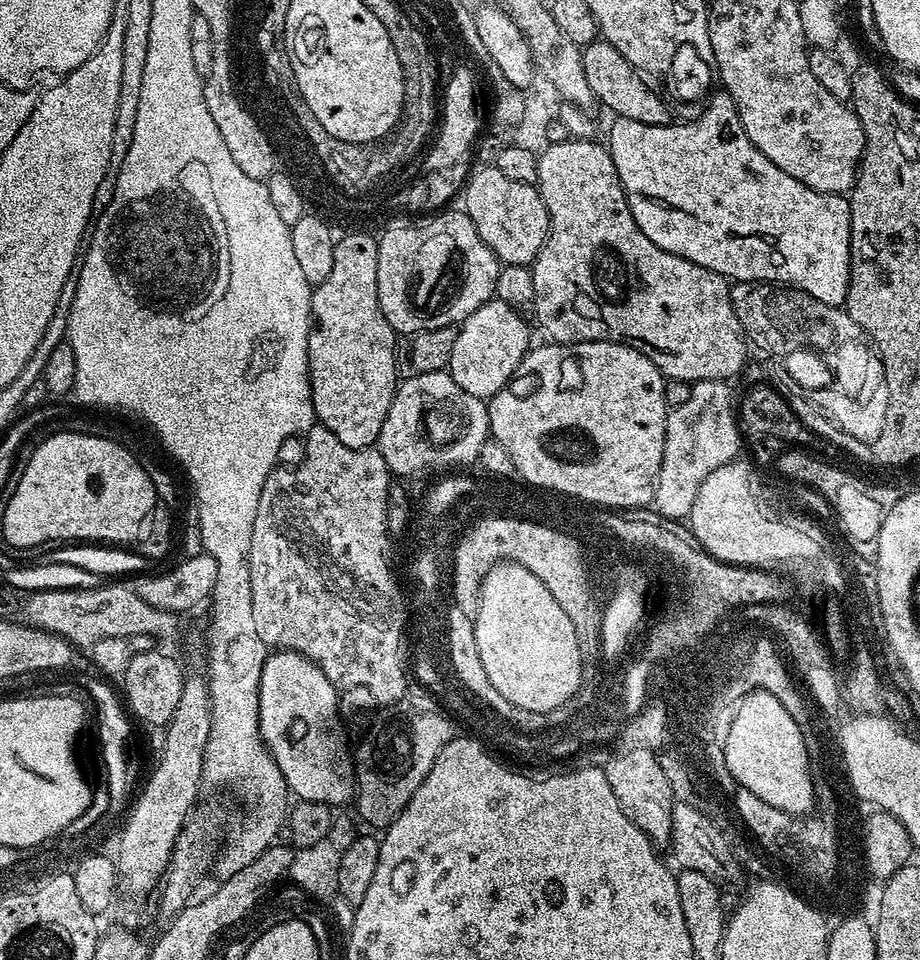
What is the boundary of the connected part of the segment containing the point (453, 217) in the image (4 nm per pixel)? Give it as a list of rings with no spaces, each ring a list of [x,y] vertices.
[[[440,210],[435,214],[416,214],[411,218],[404,218],[408,220],[396,220],[392,225],[389,226],[388,229],[385,230],[384,233],[379,233],[378,236],[378,302],[380,303],[380,309],[382,310],[382,314],[386,318],[386,322],[390,322],[390,326],[392,327],[393,332],[399,334],[400,336],[409,336],[410,334],[414,334],[415,332],[421,332],[422,330],[438,330],[439,328],[450,328],[453,326],[459,326],[464,323],[466,318],[470,318],[470,314],[474,314],[474,310],[478,310],[478,306],[482,306],[483,304],[487,304],[489,300],[493,299],[496,294],[496,287],[498,286],[498,274],[500,273],[500,269],[502,267],[500,260],[496,255],[492,253],[490,250],[490,246],[486,246],[486,242],[482,242],[482,238],[478,234],[478,230],[474,226],[474,222],[470,222],[470,218],[465,214],[463,210],[456,210],[456,212],[448,212],[450,210]]]

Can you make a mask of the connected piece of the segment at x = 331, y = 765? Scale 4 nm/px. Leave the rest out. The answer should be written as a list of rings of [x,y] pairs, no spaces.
[[[276,650],[264,663],[260,683],[260,733],[272,760],[278,762],[278,770],[282,770],[282,778],[286,778],[289,793],[296,800],[337,806],[353,799],[356,790],[354,756],[350,748],[348,752],[349,737],[340,722],[337,699],[338,689],[332,685],[330,678],[326,678],[316,663],[302,654]]]

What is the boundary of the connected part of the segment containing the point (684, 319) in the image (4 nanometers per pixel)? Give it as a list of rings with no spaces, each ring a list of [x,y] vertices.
[[[569,138],[566,142],[558,142],[557,144],[548,144],[545,147],[545,152],[542,151],[538,156],[538,178],[536,184],[540,189],[540,197],[548,211],[548,237],[544,239],[542,250],[532,261],[530,267],[532,269],[532,277],[534,278],[534,302],[531,306],[531,311],[536,312],[536,320],[540,323],[540,328],[545,332],[547,339],[554,344],[581,344],[587,340],[613,340],[615,344],[628,344],[634,350],[638,350],[642,354],[646,354],[646,358],[650,358],[650,362],[654,362],[654,366],[658,366],[658,370],[663,372],[665,377],[670,380],[686,380],[695,382],[697,380],[722,380],[725,382],[731,381],[731,376],[736,376],[744,368],[744,359],[748,356],[748,348],[750,349],[749,341],[744,335],[742,326],[738,322],[738,314],[734,314],[734,306],[732,305],[732,294],[730,291],[729,281],[722,274],[718,274],[714,270],[706,270],[706,266],[698,266],[694,262],[690,262],[686,258],[682,258],[678,254],[670,254],[666,250],[662,250],[658,246],[654,246],[654,242],[650,242],[650,238],[646,238],[646,234],[642,234],[642,230],[638,230],[638,222],[634,222],[634,214],[630,214],[630,206],[626,202],[626,194],[622,182],[618,178],[618,170],[614,170],[614,158],[608,153],[607,147],[603,143],[595,144],[595,139],[577,140]]]

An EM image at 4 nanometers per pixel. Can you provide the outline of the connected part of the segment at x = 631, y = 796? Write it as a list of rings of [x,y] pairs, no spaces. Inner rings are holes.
[[[632,752],[632,756],[624,756],[624,760],[611,761],[603,767],[606,782],[610,782],[610,790],[614,790],[614,798],[618,798],[618,806],[622,806],[622,814],[630,814],[634,818],[634,826],[642,830],[657,846],[667,845],[672,838],[672,812],[674,797],[670,782],[660,776],[660,767],[656,766],[657,759],[648,756],[648,752]],[[650,802],[656,802],[656,816],[650,816]]]

